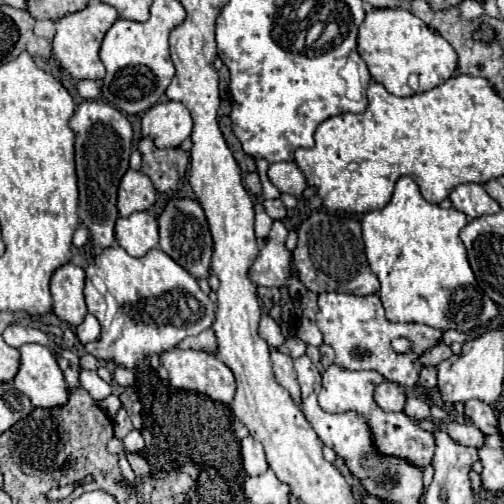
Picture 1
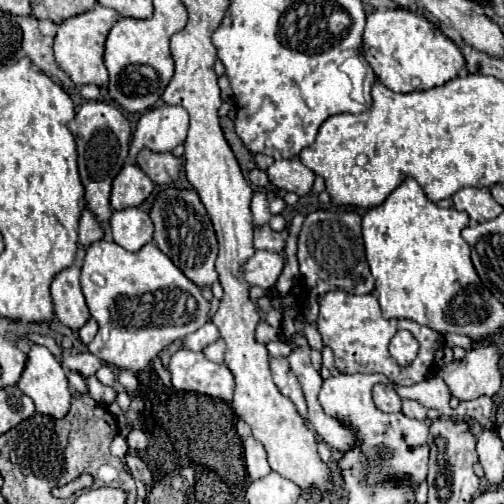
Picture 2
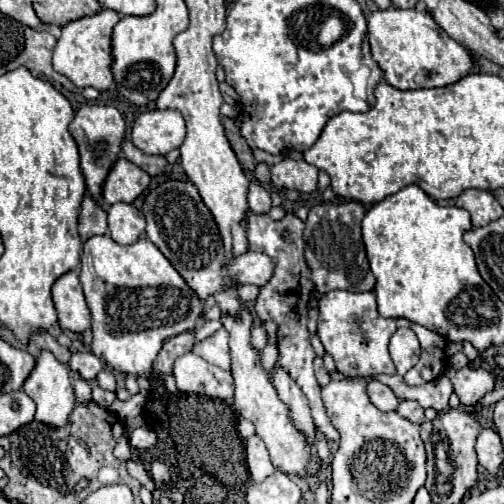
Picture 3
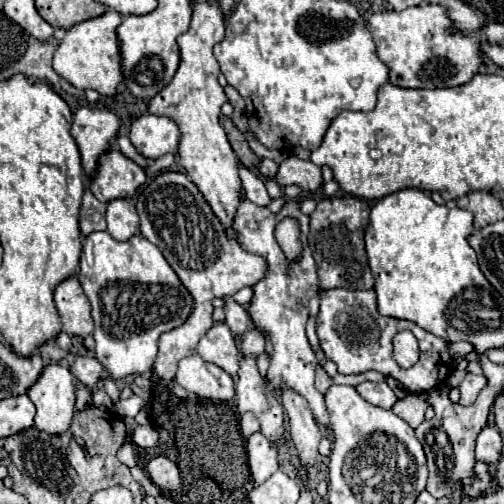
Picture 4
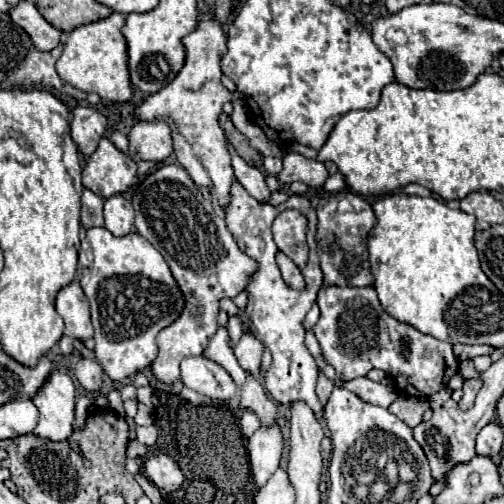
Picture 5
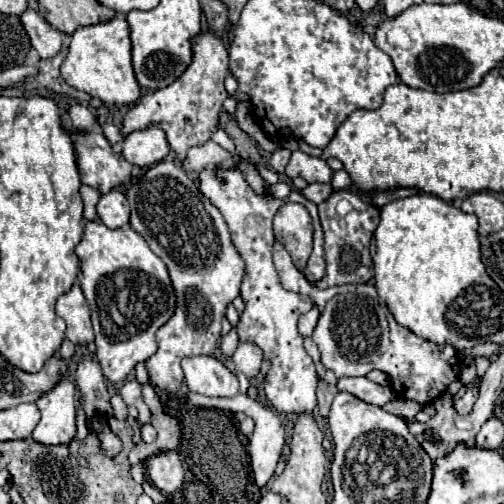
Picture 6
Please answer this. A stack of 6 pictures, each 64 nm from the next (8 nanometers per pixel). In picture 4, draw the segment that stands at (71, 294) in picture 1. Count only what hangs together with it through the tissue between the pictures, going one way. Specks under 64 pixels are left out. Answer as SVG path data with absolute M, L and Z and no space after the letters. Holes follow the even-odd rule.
M68 276L56 286L54 302L62 318L62 332L82 336L82 338L92 334L94 324L90 316L90 304L76 276Z

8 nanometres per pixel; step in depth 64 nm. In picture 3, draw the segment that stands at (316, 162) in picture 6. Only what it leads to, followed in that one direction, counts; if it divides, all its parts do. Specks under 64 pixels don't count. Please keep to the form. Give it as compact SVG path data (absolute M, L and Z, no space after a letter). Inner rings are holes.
M284 158L272 166L272 184L278 190L286 188L310 194L316 190L316 182L318 182L318 170L312 164L306 164L304 160Z

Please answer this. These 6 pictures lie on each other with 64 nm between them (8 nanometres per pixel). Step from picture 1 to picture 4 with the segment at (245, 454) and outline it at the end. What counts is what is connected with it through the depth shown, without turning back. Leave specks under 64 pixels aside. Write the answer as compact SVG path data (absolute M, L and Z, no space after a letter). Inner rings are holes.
M256 432L248 438L246 452L248 452L251 477L256 486L262 484L264 480L268 480L278 470L276 448L260 432Z

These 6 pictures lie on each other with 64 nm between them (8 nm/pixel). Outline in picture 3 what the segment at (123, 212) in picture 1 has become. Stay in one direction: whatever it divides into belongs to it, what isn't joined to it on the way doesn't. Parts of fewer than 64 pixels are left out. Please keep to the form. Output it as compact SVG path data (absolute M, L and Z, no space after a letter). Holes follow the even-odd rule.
M120 158L106 178L102 198L106 204L118 204L118 202L132 204L148 186L150 176L136 164L128 162L126 158Z

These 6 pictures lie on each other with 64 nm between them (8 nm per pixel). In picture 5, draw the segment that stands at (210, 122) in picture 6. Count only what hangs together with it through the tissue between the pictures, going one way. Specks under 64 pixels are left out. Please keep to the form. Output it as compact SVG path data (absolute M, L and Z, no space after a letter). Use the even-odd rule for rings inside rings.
M212 12L200 14L196 30L190 32L188 36L182 38L182 44L186 48L186 62L182 66L182 70L178 72L178 76L160 92L146 96L146 100L140 104L140 108L136 110L138 120L164 120L168 122L168 126L172 128L172 140L174 140L174 154L176 160L188 170L190 178L194 180L196 186L208 190L212 202L216 206L220 206L222 210L228 208L228 200L230 200L230 186L234 184L234 168L232 168L232 158L228 152L228 140L224 136L224 130L218 124L218 116L222 112L222 104L232 100L232 94L222 86L220 76L220 56L226 52L226 34L222 30L220 24L216 24L216 20L212 20Z

